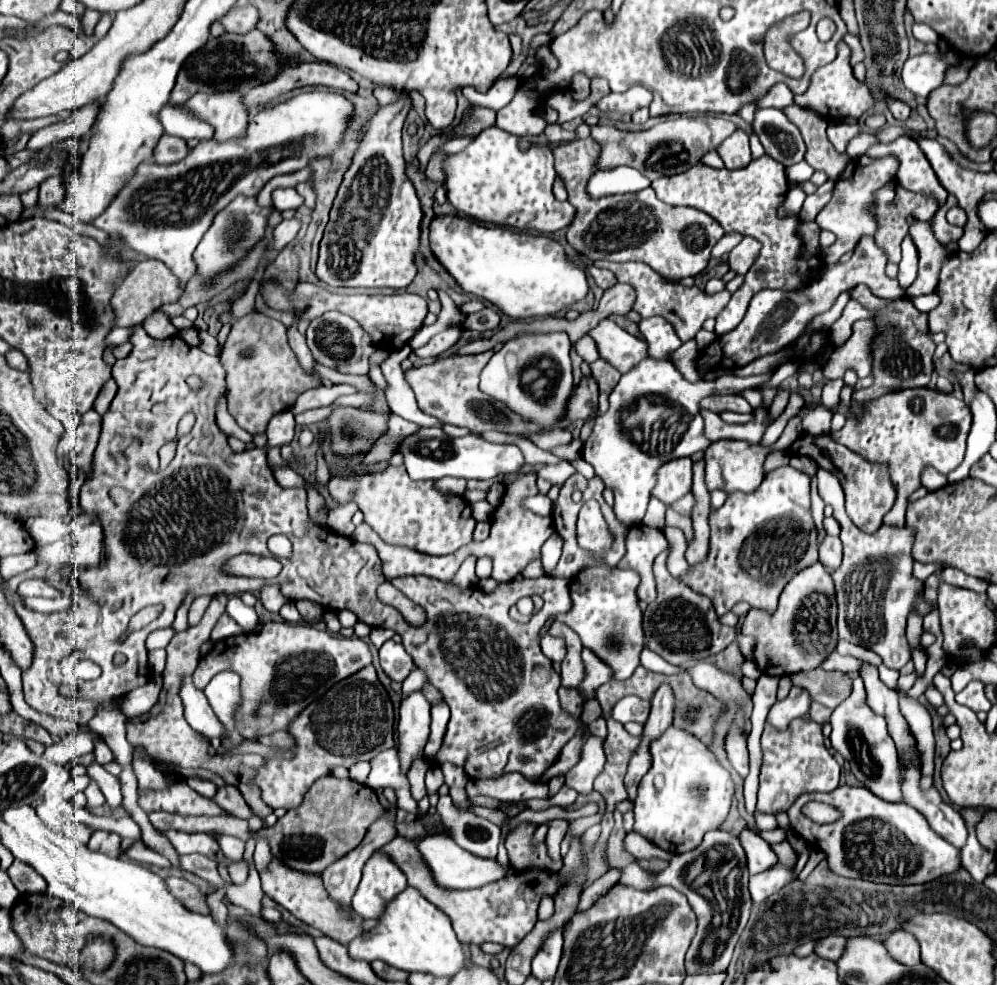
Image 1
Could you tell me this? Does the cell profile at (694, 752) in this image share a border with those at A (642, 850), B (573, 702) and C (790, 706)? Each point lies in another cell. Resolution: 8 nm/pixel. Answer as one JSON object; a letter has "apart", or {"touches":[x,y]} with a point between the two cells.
{"A":{"touches":[652,842]},"B":"apart","C":"apart"}

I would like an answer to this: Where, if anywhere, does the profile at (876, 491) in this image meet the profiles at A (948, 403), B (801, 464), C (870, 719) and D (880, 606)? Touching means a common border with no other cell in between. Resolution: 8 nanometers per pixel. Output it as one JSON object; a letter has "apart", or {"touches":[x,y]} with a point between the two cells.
{"A":{"touches":[875,462]},"B":{"touches":[807,456]},"C":"apart","D":{"touches":[847,513]}}

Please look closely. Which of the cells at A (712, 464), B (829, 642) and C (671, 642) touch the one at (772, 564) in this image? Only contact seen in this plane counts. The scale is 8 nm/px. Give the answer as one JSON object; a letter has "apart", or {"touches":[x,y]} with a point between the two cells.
{"A":{"touches":[748,492]},"B":{"touches":[783,589]},"C":{"touches":[701,594]}}

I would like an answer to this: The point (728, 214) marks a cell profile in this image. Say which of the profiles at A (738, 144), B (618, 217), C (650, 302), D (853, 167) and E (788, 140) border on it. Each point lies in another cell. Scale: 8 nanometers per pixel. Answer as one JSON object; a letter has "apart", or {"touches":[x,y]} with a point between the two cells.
{"A":{"touches":[739,168]},"B":{"touches":[688,206]},"C":{"touches":[724,306]},"D":{"touches":[822,258]},"E":{"touches":[775,159]}}

